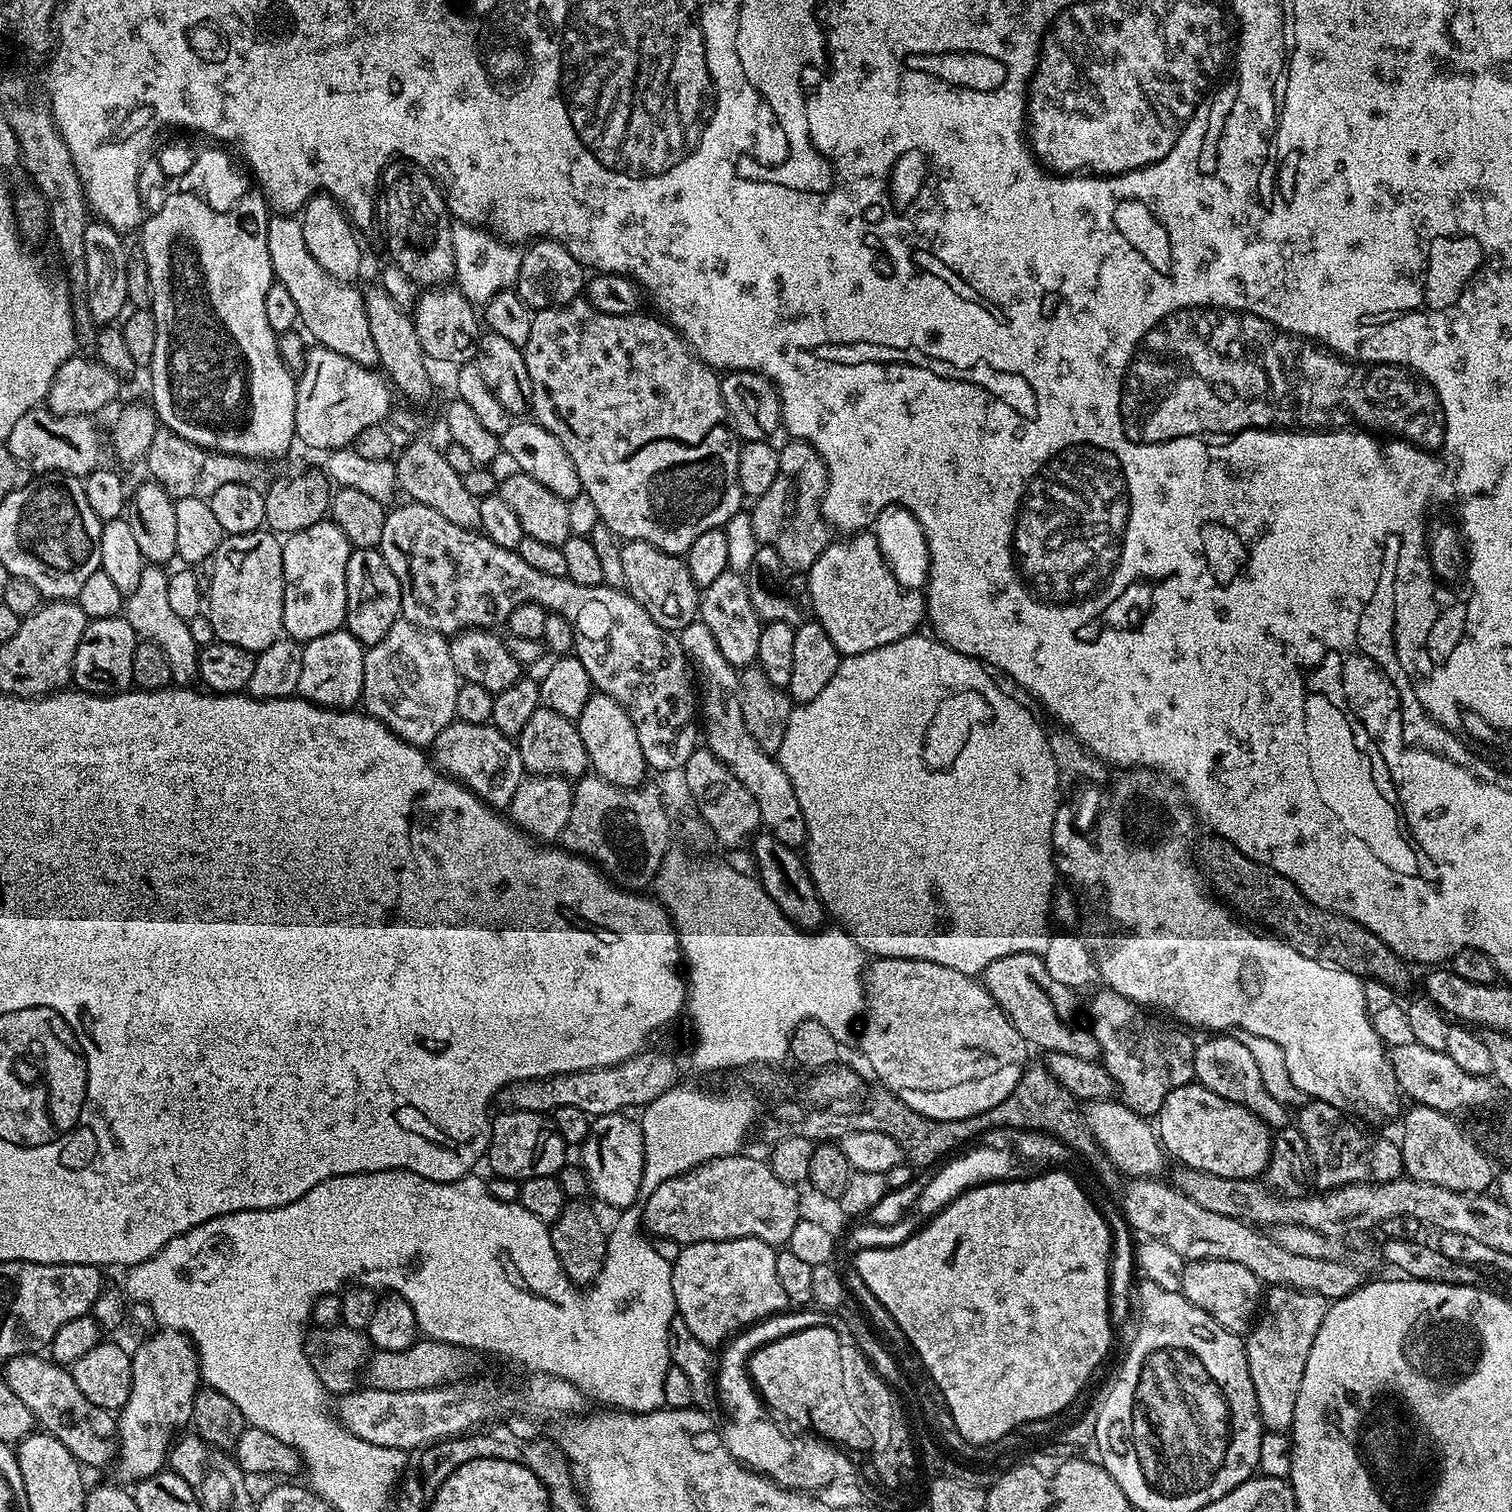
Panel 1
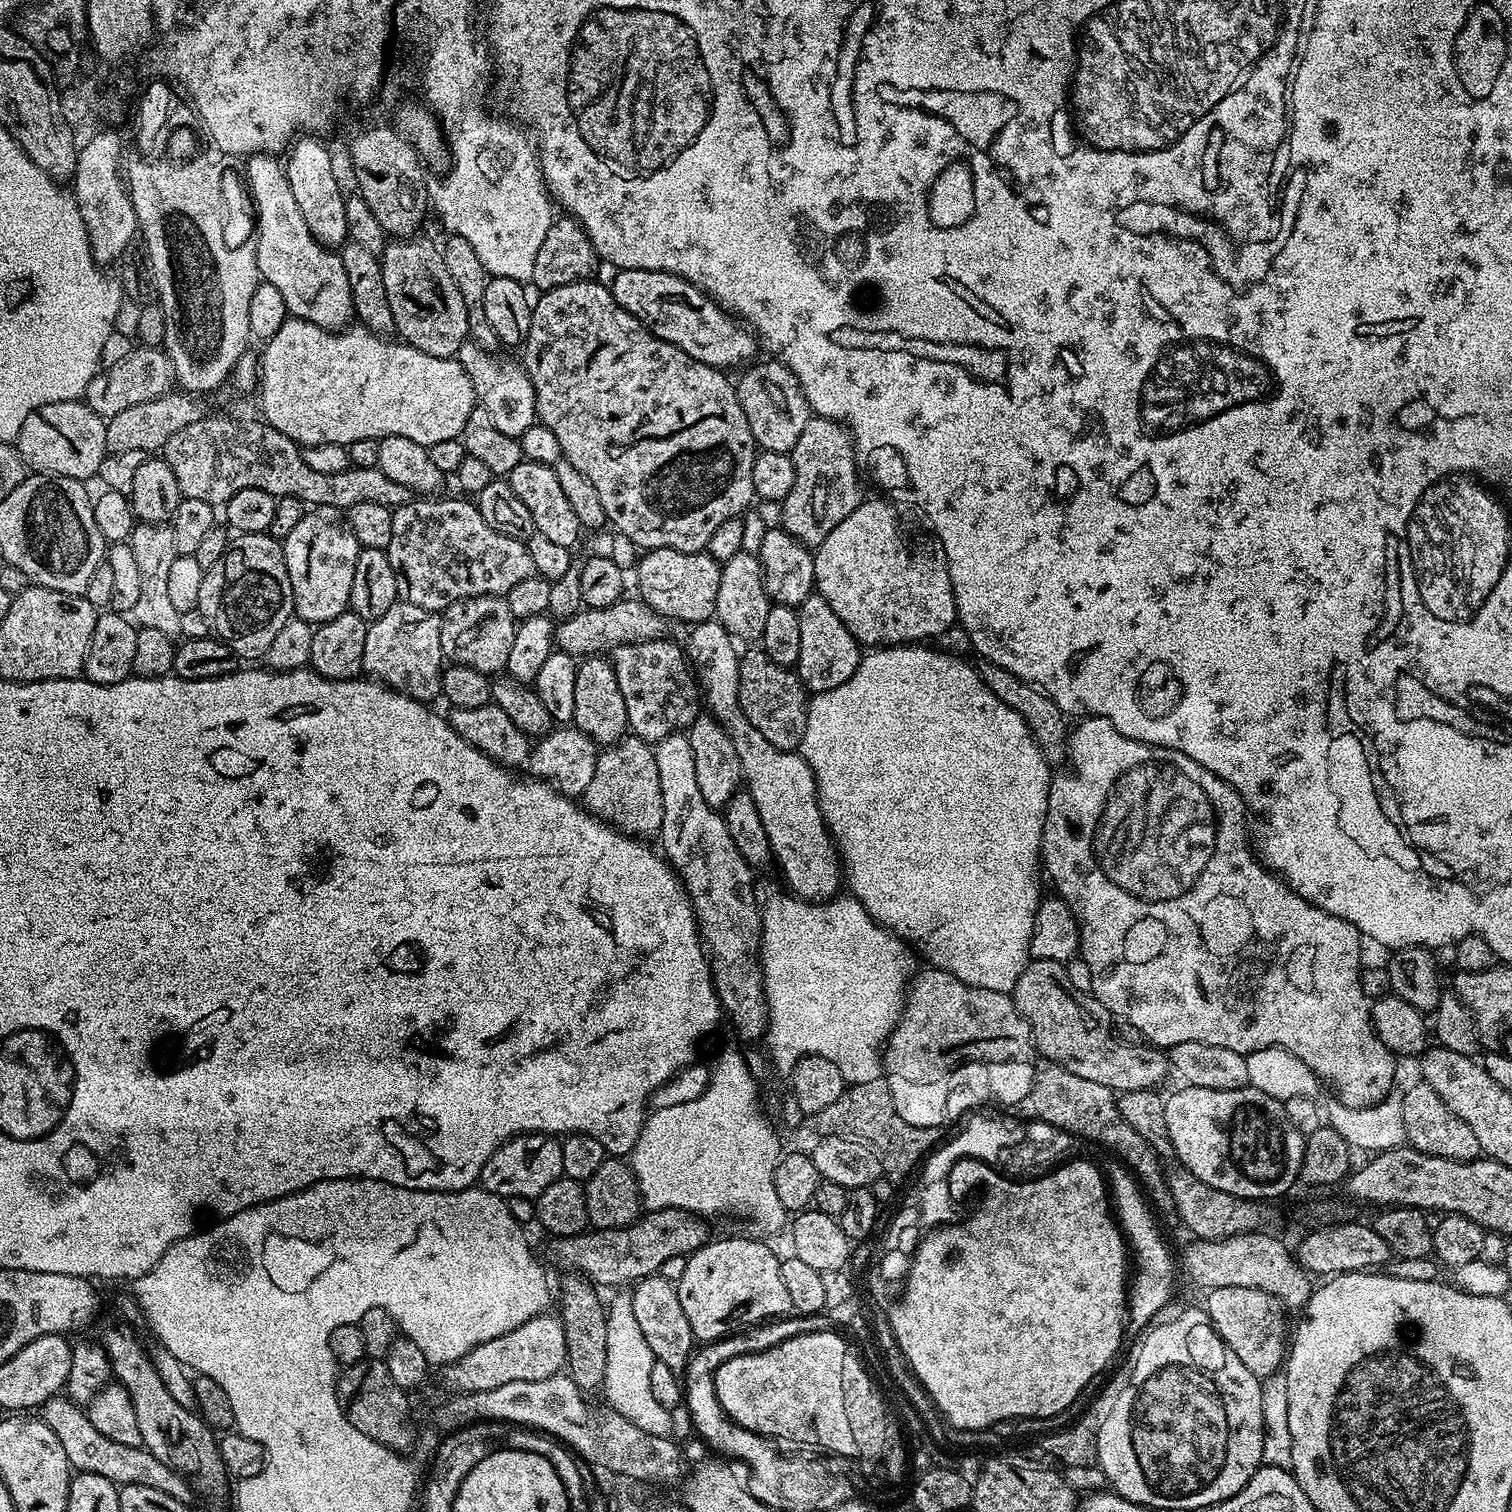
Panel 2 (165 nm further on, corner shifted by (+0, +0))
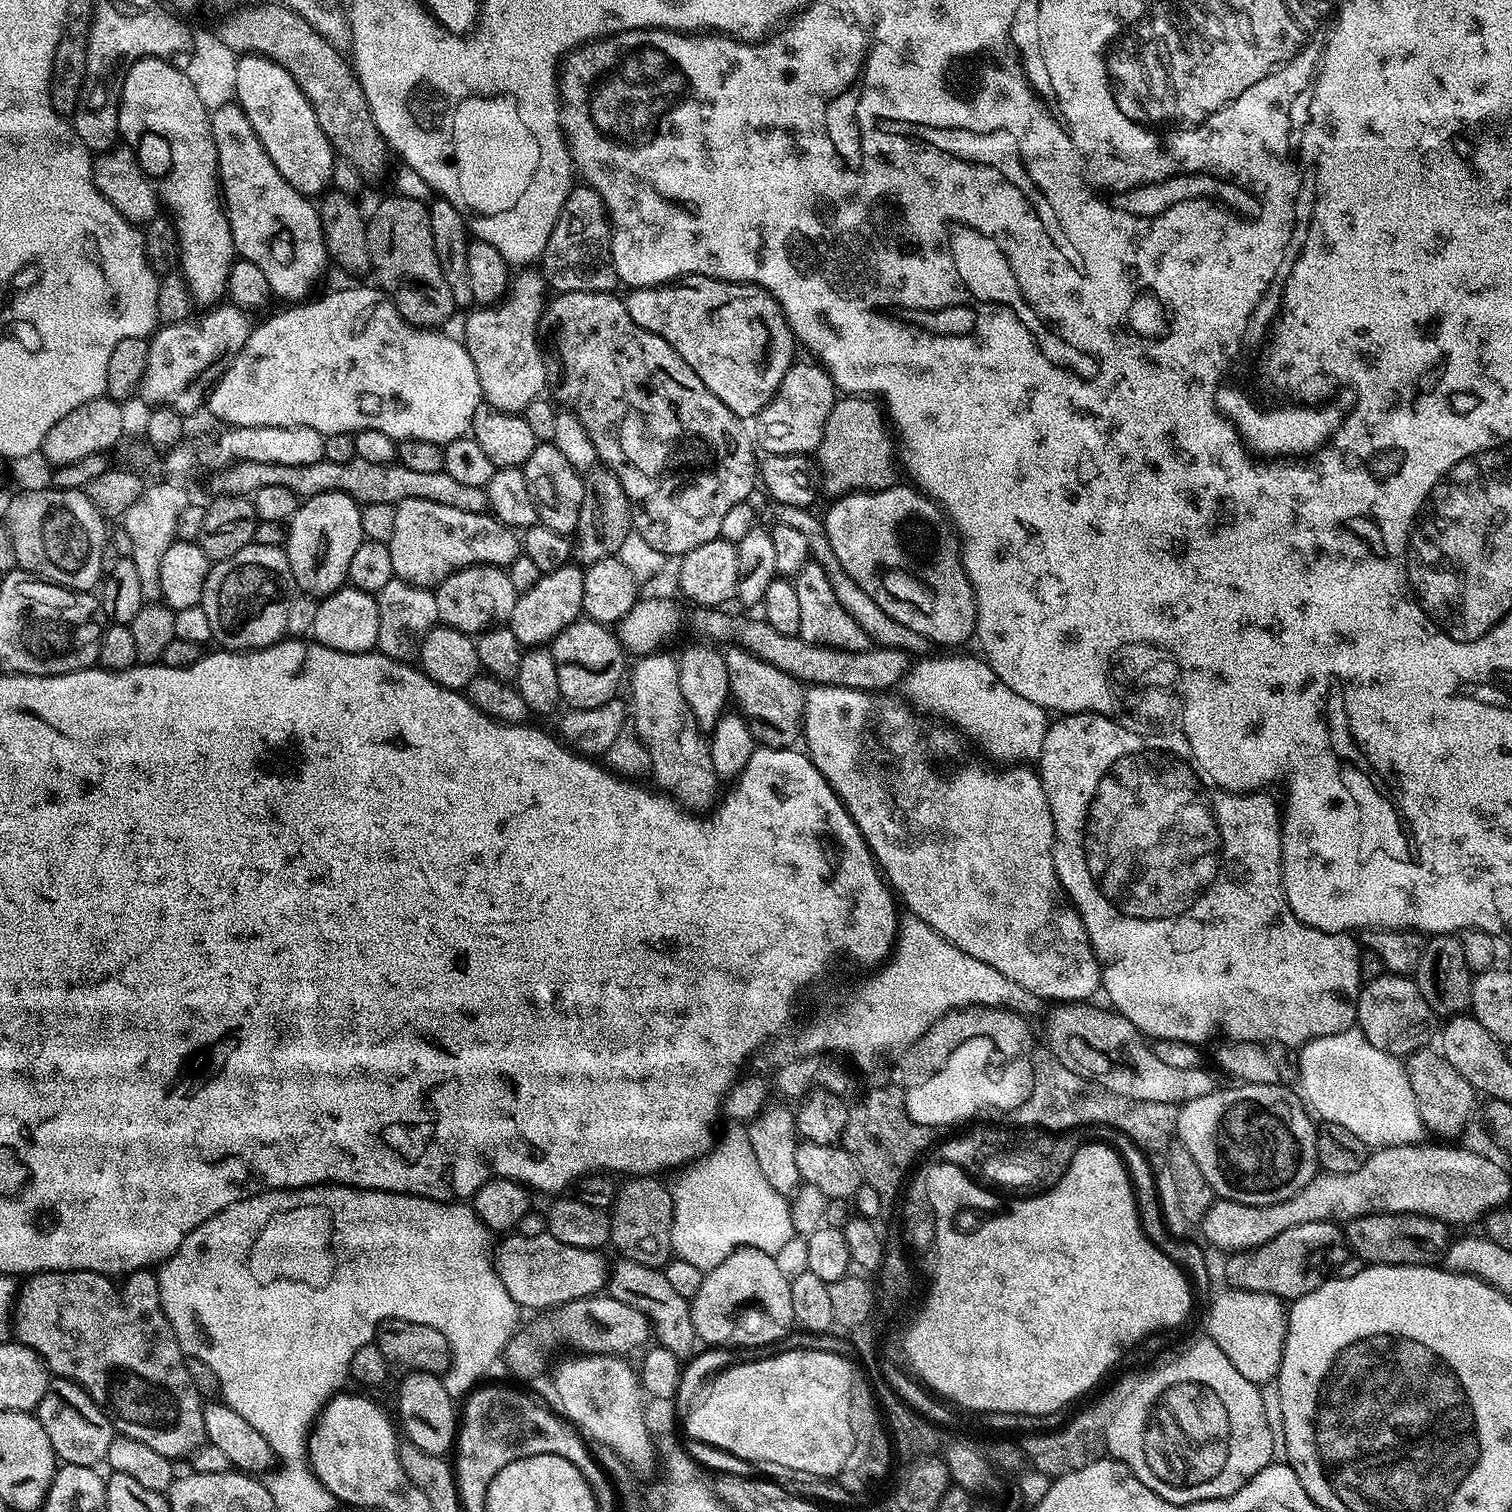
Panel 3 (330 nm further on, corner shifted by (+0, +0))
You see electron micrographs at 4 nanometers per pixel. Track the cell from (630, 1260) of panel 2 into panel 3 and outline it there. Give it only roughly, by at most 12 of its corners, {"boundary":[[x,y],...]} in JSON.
{"boundary":[[508,1234],[494,1256],[521,1309],[551,1310],[607,1285],[599,1251]]}

